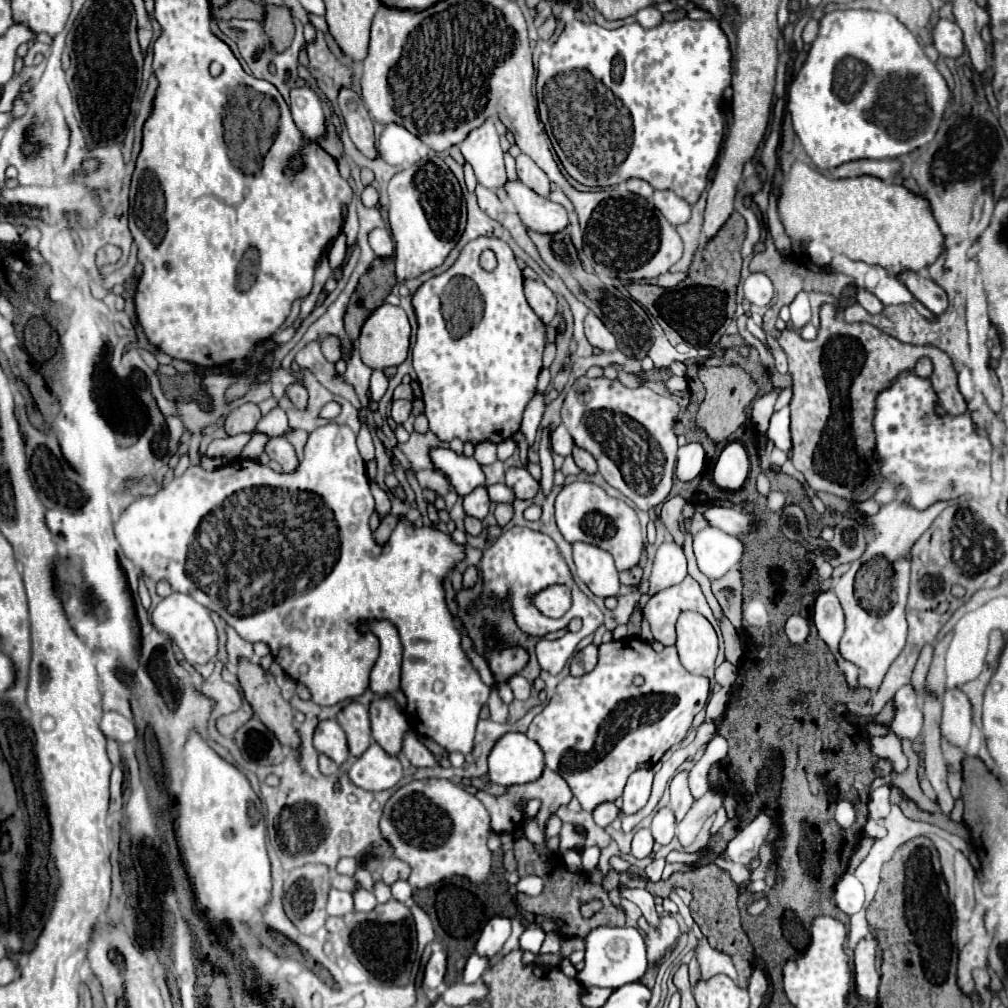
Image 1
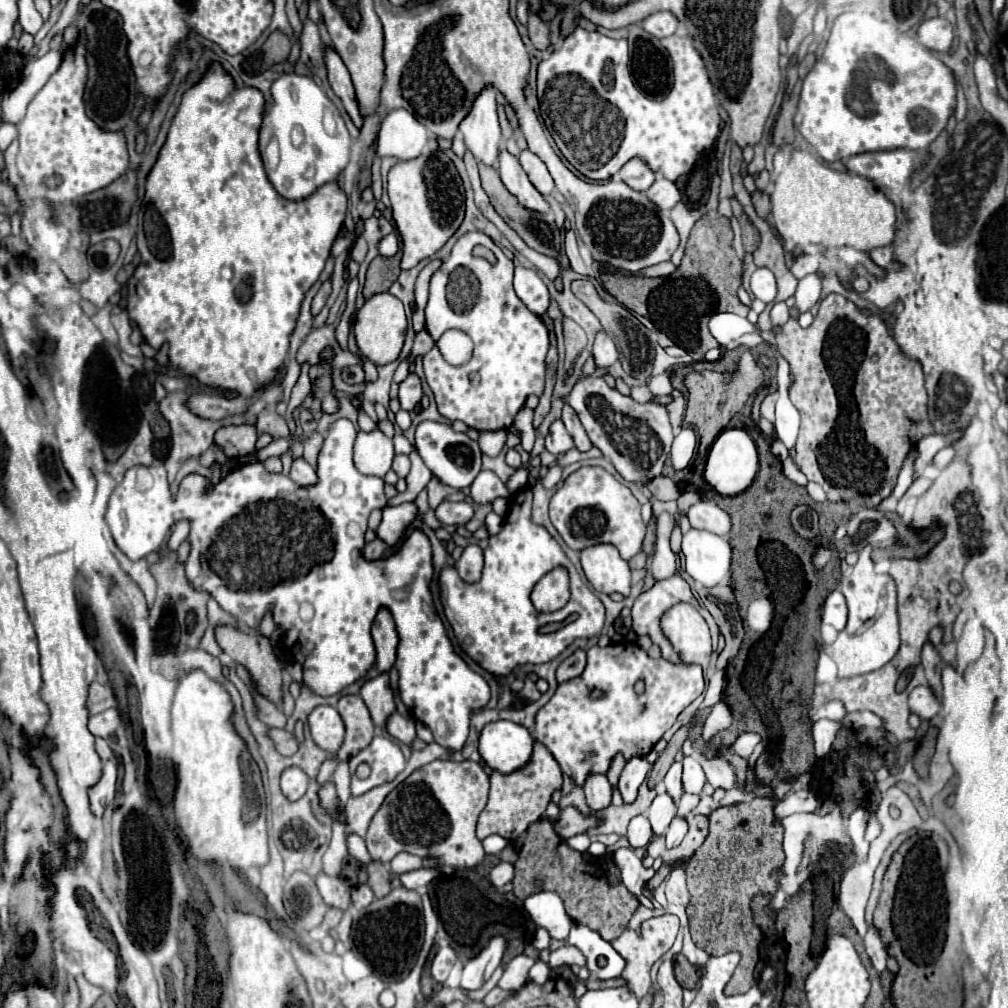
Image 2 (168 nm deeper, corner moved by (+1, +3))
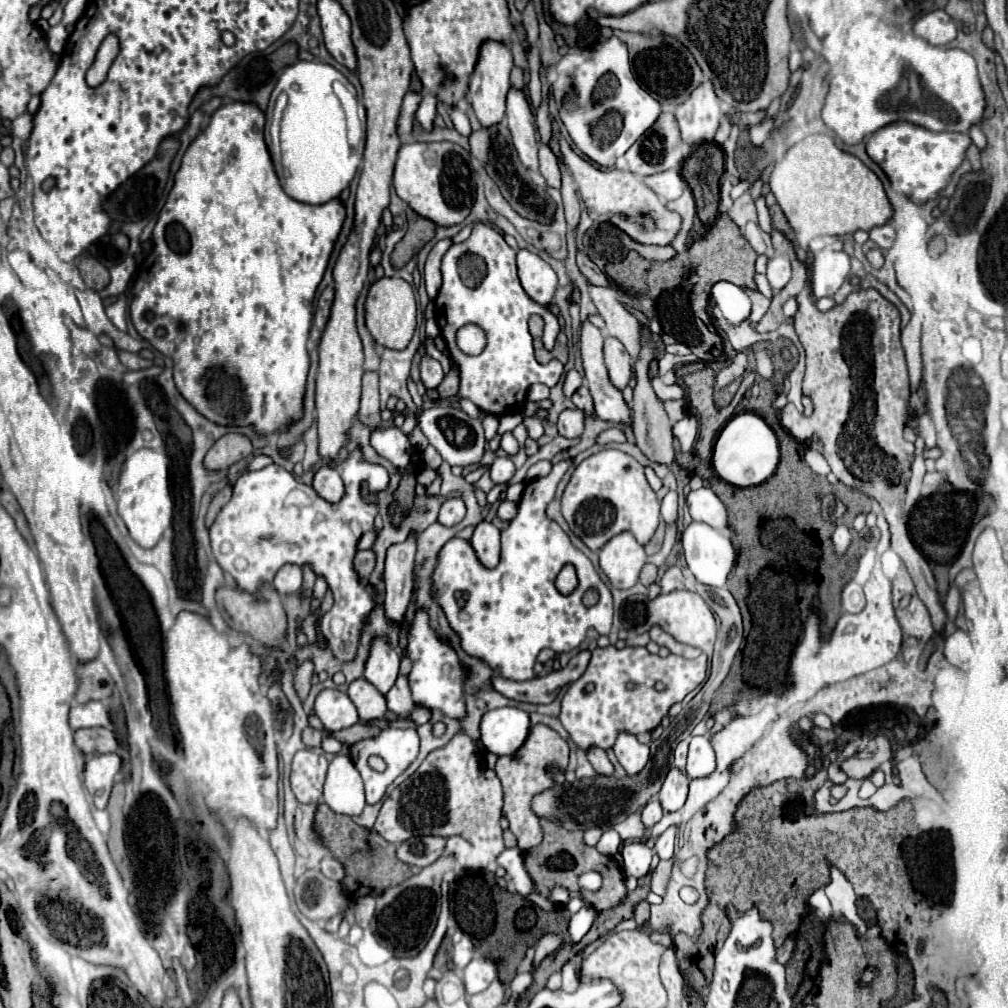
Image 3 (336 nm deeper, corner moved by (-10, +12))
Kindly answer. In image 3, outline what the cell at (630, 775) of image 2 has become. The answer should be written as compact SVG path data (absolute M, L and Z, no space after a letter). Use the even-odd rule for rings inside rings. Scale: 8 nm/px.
M627 731L617 735L613 751L627 773L639 773L645 767L645 761L649 761L649 747L639 743L637 737Z

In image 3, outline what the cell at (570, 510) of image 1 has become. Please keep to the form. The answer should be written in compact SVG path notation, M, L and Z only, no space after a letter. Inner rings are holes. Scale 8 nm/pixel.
M603 449L581 461L561 499L561 511L567 525L591 551L599 551L611 537L623 531L631 531L637 541L645 545L659 525L659 505L661 501L649 487L643 465L617 449Z

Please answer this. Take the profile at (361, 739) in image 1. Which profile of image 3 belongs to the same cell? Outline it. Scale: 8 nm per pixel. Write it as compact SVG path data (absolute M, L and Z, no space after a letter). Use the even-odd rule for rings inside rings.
M365 677L355 679L349 685L349 697L355 703L361 721L375 721L375 719L383 719L387 705L385 705L385 697L383 693L373 687Z

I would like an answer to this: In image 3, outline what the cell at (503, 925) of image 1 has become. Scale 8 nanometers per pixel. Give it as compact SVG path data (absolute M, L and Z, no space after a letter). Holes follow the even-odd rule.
M473 959L463 969L463 983L469 995L475 995L487 989L493 979L497 979L497 963L489 959Z

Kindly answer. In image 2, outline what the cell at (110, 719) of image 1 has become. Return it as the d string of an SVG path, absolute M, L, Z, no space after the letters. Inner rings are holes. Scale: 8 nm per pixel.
M110 708L110 710L104 710L96 716L90 718L88 722L88 728L94 736L100 736L100 738L110 738L114 736L114 732L122 726L122 718L120 718L120 712L118 708Z

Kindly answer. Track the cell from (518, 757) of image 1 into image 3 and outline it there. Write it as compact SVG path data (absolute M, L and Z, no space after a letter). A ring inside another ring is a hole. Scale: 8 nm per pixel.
M515 707L491 709L481 719L481 743L489 753L515 753L529 735L529 715Z

